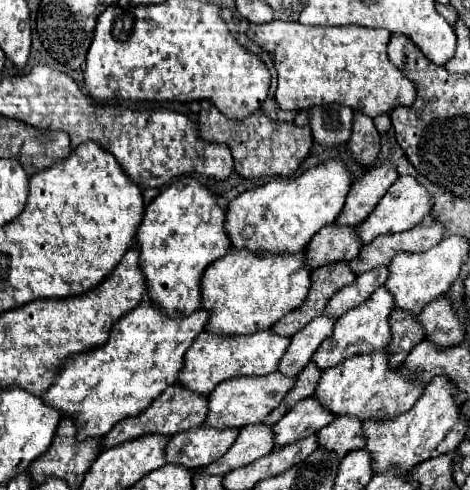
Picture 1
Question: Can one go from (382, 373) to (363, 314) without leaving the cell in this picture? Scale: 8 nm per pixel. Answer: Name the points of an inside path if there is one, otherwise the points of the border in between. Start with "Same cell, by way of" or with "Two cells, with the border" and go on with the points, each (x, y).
Two cells, with the border (323, 370), (338, 366), (338, 363), (343, 363), (346, 359), (352, 358), (352, 355), (372, 354), (372, 351), (379, 351), (388, 348)

